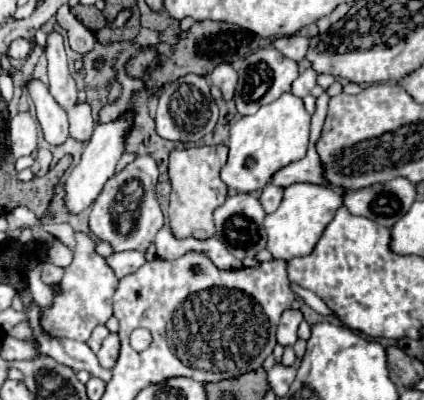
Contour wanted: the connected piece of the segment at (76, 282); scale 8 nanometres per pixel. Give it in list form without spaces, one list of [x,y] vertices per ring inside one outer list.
[[[76,231],[74,261],[64,269],[60,291],[54,295],[54,303],[42,309],[42,327],[54,337],[70,337],[86,342],[96,325],[104,325],[112,317],[112,297],[118,289],[118,277],[102,255],[96,253],[96,241],[90,233]]]

